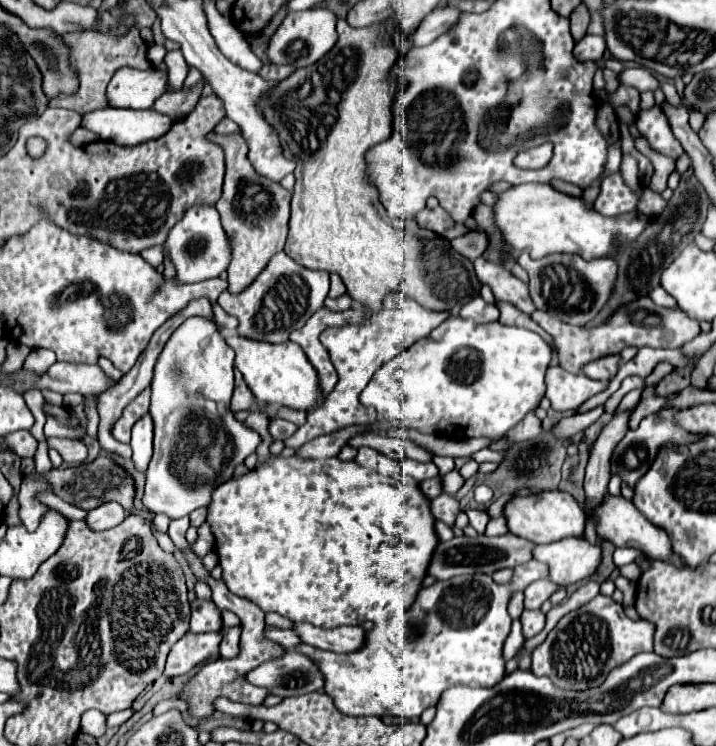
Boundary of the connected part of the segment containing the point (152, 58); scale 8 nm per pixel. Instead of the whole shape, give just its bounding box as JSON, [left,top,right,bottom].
[146,45,166,67]

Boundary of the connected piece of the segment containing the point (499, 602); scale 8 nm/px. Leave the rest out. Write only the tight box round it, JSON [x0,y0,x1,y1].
[296,559,548,719]

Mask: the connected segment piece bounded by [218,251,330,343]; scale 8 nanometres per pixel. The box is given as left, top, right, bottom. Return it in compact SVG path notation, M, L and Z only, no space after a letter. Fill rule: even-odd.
M284 251L276 253L266 269L258 275L258 279L246 287L240 295L230 295L228 291L222 293L222 299L218 299L220 307L234 315L240 325L238 333L242 333L248 339L256 341L268 341L268 343L282 343L288 339L290 331L296 327L302 327L318 307L324 305L324 299L330 289L330 275L326 271L310 271L306 267L300 267L290 259Z

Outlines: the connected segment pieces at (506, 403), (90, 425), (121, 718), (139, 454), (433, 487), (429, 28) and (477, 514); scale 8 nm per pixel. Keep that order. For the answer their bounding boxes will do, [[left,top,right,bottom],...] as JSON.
[[360,317,552,437],[85,399,99,438],[106,708,134,728],[132,413,154,471],[420,477,444,499],[408,7,458,47],[466,509,488,533]]

